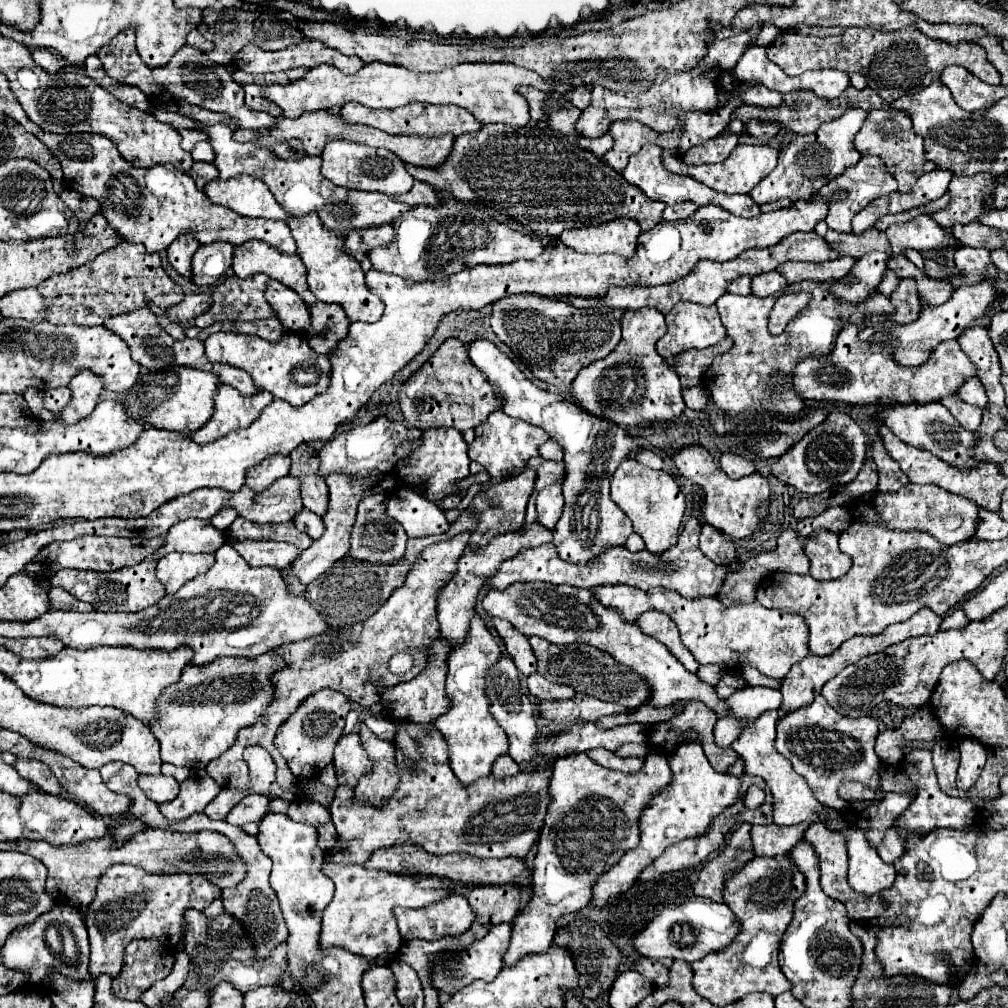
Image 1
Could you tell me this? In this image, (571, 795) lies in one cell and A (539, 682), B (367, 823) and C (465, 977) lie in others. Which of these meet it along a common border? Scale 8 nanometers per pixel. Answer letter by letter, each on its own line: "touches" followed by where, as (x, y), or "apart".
A: apart
B: touches (549, 804)
C: touches (507, 944)

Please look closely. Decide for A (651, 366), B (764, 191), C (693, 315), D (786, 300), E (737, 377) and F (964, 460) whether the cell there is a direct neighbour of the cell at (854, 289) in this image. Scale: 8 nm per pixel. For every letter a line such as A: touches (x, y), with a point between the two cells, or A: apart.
A: apart
B: apart
C: apart
D: apart
E: touches (847, 300)
F: apart

